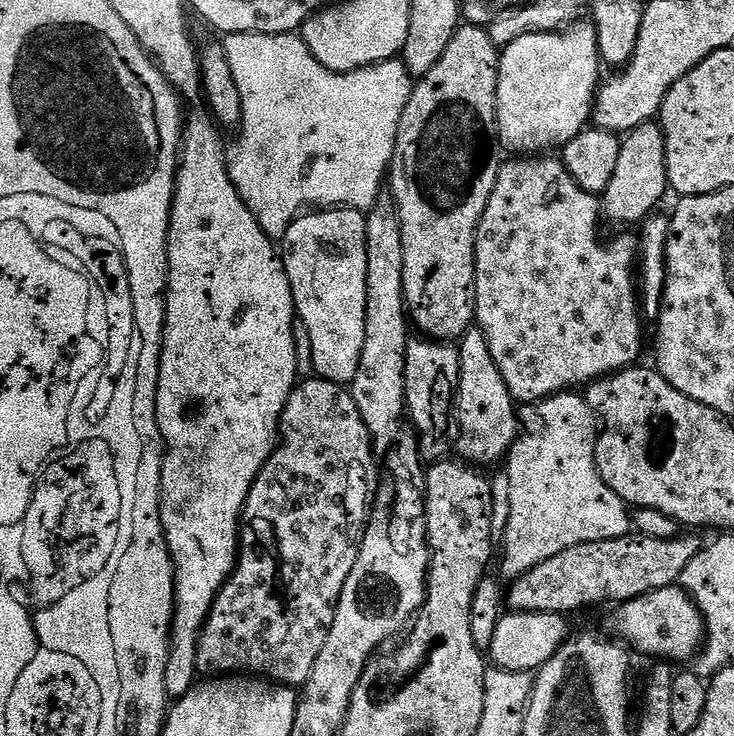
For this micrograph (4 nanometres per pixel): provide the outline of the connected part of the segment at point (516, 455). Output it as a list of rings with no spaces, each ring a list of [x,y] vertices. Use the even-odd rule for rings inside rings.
[[[569,390],[559,392],[557,396],[549,396],[546,400],[541,400],[539,404],[526,404],[519,409],[518,419],[520,431],[517,435],[512,451],[506,457],[506,469],[510,476],[510,520],[506,526],[505,534],[502,539],[504,546],[504,572],[508,578],[525,576],[534,566],[554,558],[554,554],[562,554],[562,550],[570,550],[570,546],[582,546],[586,542],[606,542],[610,538],[622,538],[629,535],[634,528],[634,520],[630,515],[629,505],[624,503],[610,486],[600,476],[600,471],[596,465],[596,441],[598,439],[598,417],[588,405],[587,399],[579,391]]]

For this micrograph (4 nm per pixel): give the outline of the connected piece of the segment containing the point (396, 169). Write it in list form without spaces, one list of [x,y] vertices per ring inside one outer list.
[[[465,23],[465,24],[464,24],[464,25],[463,25],[463,26],[461,26],[461,27],[460,27],[460,28],[459,28],[459,29],[458,29],[458,30],[457,30],[457,32],[456,32],[456,33],[455,33],[455,34],[454,34],[454,38],[450,38],[450,46],[446,46],[446,54],[442,54],[442,58],[438,58],[438,62],[437,62],[437,63],[436,63],[436,65],[435,65],[435,66],[434,66],[434,70],[430,70],[430,74],[426,74],[426,75],[425,75],[425,76],[421,76],[421,77],[419,77],[419,79],[417,79],[417,80],[416,80],[416,81],[415,81],[415,84],[414,84],[414,87],[413,87],[413,90],[412,90],[412,97],[411,97],[411,98],[410,98],[410,102],[409,102],[409,103],[408,103],[408,105],[407,105],[407,106],[406,106],[406,110],[402,110],[402,118],[401,118],[401,119],[400,119],[400,121],[399,121],[399,122],[398,122],[398,134],[397,134],[397,135],[396,135],[396,145],[395,145],[395,146],[394,146],[394,154],[393,154],[393,155],[392,155],[392,167],[391,167],[391,169],[390,169],[390,188],[391,188],[391,184],[392,184],[392,189],[390,189],[390,195],[391,195],[391,197],[392,197],[392,199],[393,199],[393,200],[395,200],[395,201],[396,201],[396,209],[397,209],[397,210],[398,210],[398,211],[399,211],[399,212],[400,212],[400,225],[401,225],[401,226],[402,226],[402,254],[403,254],[403,255],[404,255],[404,261],[403,261],[403,262],[402,262],[402,278],[403,278],[403,279],[404,279],[404,303],[405,303],[405,305],[406,305],[406,307],[407,307],[407,310],[408,310],[408,319],[409,319],[409,321],[411,321],[411,323],[412,323],[412,324],[413,324],[413,325],[414,325],[414,328],[415,328],[415,331],[416,331],[416,328],[417,328],[417,330],[418,330],[418,331],[420,331],[420,332],[417,332],[417,333],[420,333],[420,334],[423,334],[423,335],[424,335],[424,336],[425,336],[425,337],[428,337],[428,338],[431,338],[431,339],[433,339],[433,340],[435,340],[435,341],[437,341],[437,342],[456,342],[456,341],[459,341],[459,339],[460,339],[460,337],[461,337],[461,336],[463,336],[463,335],[464,335],[464,333],[465,333],[465,332],[467,332],[467,331],[468,331],[468,329],[469,329],[469,328],[471,328],[471,327],[473,327],[473,324],[474,324],[474,317],[475,317],[475,315],[476,315],[476,231],[477,231],[477,230],[478,230],[478,226],[479,226],[479,225],[480,225],[480,223],[481,223],[481,222],[482,222],[482,214],[483,214],[483,213],[484,213],[484,211],[485,211],[485,210],[486,210],[486,202],[487,202],[487,201],[488,201],[488,199],[489,199],[489,198],[490,198],[490,194],[491,194],[491,193],[492,193],[492,191],[493,191],[493,190],[494,190],[494,182],[498,182],[498,174],[499,174],[499,173],[500,173],[500,165],[501,165],[501,163],[502,163],[502,157],[500,157],[500,152],[501,152],[501,153],[502,153],[502,145],[501,145],[501,143],[500,143],[500,135],[499,135],[499,134],[498,134],[498,126],[497,126],[497,125],[496,125],[496,95],[497,95],[497,94],[498,94],[498,74],[497,74],[497,73],[496,73],[496,72],[497,72],[497,71],[498,71],[498,69],[500,69],[500,52],[499,52],[499,51],[498,51],[498,49],[497,49],[497,47],[496,47],[496,43],[495,43],[495,42],[493,42],[493,41],[492,41],[492,34],[491,34],[491,31],[489,31],[489,29],[488,29],[488,28],[487,28],[487,27],[484,27],[484,26],[477,26],[477,25],[474,25],[474,24],[469,24],[469,23]]]

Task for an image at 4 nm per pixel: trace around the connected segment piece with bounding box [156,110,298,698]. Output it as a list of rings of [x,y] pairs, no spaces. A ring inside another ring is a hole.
[[[207,111],[187,113],[186,123],[184,125],[184,135],[180,146],[180,158],[178,167],[176,169],[176,192],[172,195],[172,217],[168,223],[168,290],[166,299],[164,301],[164,334],[160,346],[160,377],[158,378],[158,390],[156,391],[156,421],[160,427],[160,433],[164,439],[164,465],[162,466],[162,486],[160,487],[160,521],[164,530],[164,537],[168,546],[168,553],[172,559],[172,565],[176,571],[176,611],[172,614],[172,649],[168,655],[166,662],[166,690],[169,697],[179,698],[187,694],[191,688],[197,683],[198,673],[196,671],[196,655],[198,654],[198,642],[200,641],[200,631],[204,628],[205,622],[208,620],[210,610],[216,601],[216,595],[223,590],[224,583],[228,581],[229,576],[236,569],[236,558],[238,555],[238,545],[240,543],[240,515],[244,513],[244,503],[250,494],[250,486],[254,486],[254,482],[258,478],[258,474],[262,470],[262,466],[266,466],[266,462],[272,457],[272,452],[276,449],[278,437],[280,435],[280,419],[282,418],[282,410],[286,406],[286,402],[290,398],[292,389],[298,383],[298,375],[296,376],[296,332],[298,336],[296,315],[296,304],[292,301],[292,291],[290,290],[290,282],[288,275],[284,269],[284,262],[281,253],[278,251],[277,245],[269,236],[262,230],[262,226],[254,218],[254,214],[250,214],[250,210],[246,206],[246,202],[242,202],[242,198],[238,194],[238,190],[234,186],[234,182],[228,173],[228,154],[226,151],[226,143],[220,137],[221,129],[218,127],[215,119]]]

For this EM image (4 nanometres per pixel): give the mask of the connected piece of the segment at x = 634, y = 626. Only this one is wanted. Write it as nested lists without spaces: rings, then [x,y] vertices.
[[[683,587],[654,590],[645,596],[623,601],[619,608],[620,613],[616,616],[619,639],[637,653],[645,652],[648,656],[656,656],[652,658],[663,658],[668,662],[688,659],[691,661],[704,647],[704,616]]]

